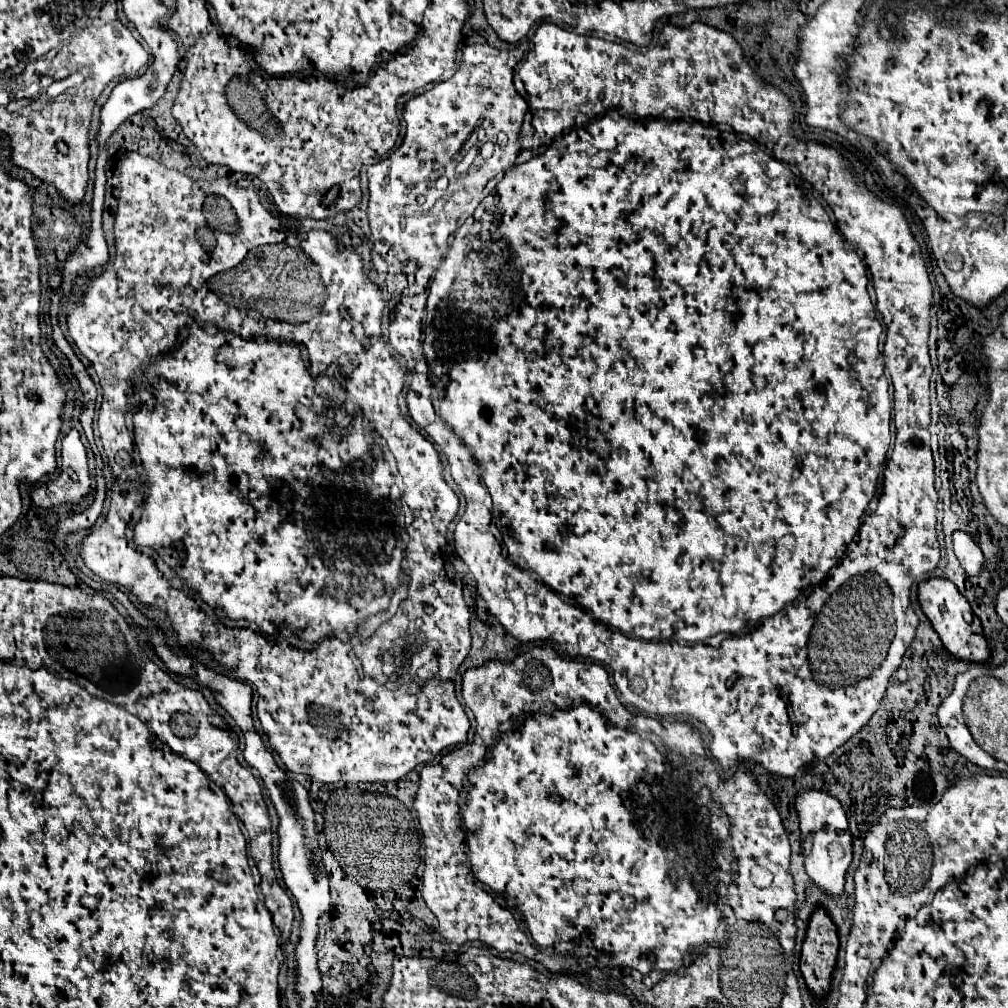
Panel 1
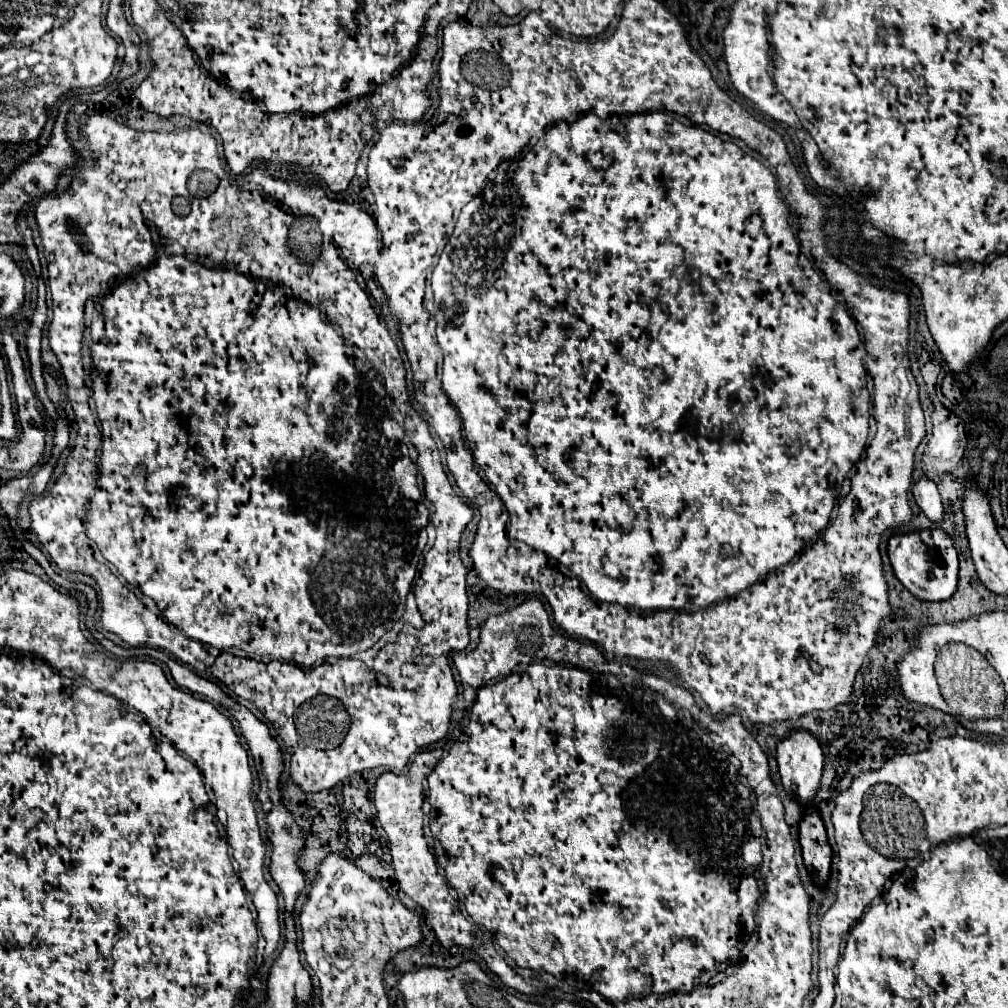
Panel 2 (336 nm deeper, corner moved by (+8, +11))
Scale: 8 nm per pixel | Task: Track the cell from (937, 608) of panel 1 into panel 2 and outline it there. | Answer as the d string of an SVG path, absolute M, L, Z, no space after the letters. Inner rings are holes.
M940 528L920 530L912 534L892 536L888 542L888 558L898 580L924 602L942 602L954 596L958 582L958 554L950 536Z

